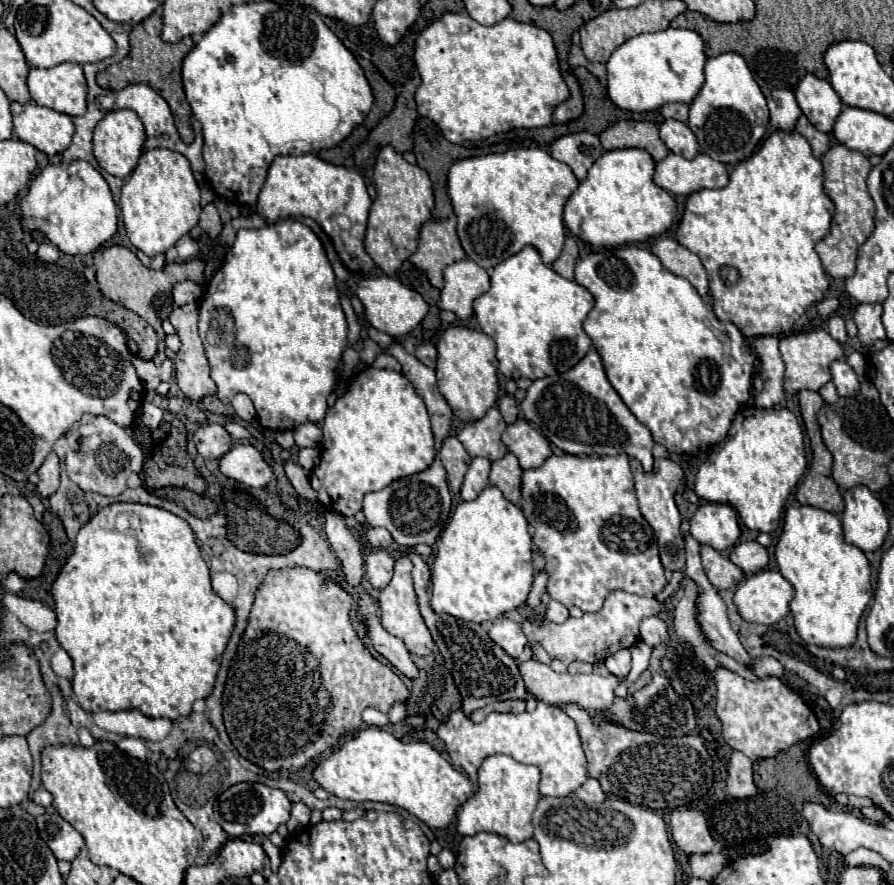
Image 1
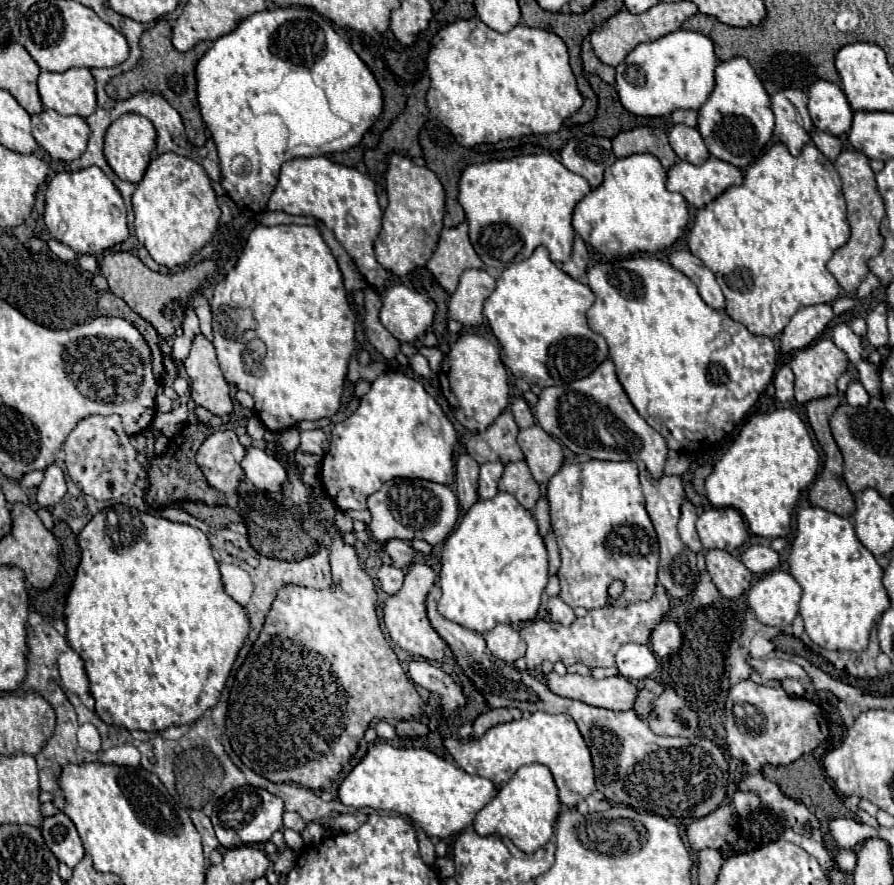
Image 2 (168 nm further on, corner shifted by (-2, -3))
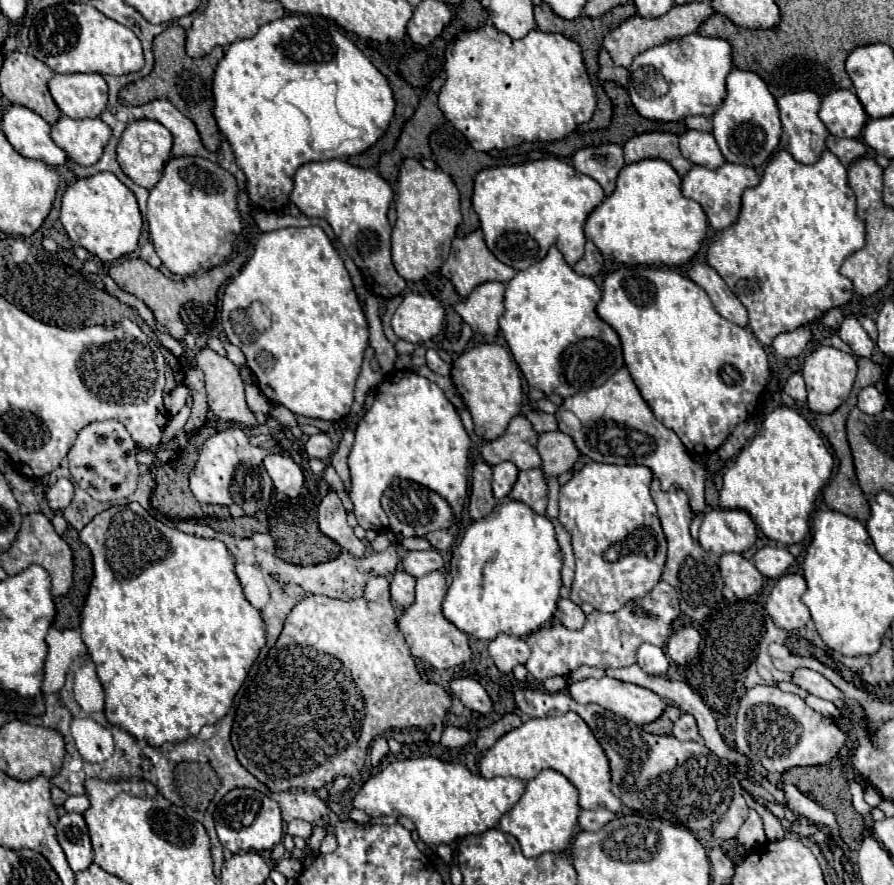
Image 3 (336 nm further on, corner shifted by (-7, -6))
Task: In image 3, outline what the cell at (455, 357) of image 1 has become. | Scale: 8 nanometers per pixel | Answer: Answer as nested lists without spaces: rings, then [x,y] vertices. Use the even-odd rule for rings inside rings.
[[[478,344],[454,360],[450,376],[456,392],[472,414],[476,436],[484,440],[494,440],[502,436],[510,418],[520,412],[522,404],[520,370],[508,350],[500,344]]]

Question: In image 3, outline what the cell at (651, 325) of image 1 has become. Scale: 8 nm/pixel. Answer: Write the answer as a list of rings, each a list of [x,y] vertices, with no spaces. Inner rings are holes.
[[[634,266],[608,274],[602,282],[602,300],[596,312],[620,336],[624,364],[652,414],[678,434],[690,454],[716,450],[754,412],[760,392],[772,378],[768,354],[756,336],[722,318],[714,310],[708,294],[676,270]]]

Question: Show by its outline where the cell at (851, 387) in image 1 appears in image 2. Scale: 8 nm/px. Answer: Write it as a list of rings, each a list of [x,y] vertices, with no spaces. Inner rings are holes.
[[[851,381],[847,387],[847,403],[853,407],[865,407],[869,403],[869,395],[859,381]]]

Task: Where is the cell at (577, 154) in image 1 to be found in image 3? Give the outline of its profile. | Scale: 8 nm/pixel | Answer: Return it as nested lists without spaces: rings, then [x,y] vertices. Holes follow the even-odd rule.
[[[600,144],[582,148],[572,156],[572,164],[578,172],[594,178],[604,188],[606,196],[612,194],[616,176],[626,166],[622,158],[622,146],[618,144]]]

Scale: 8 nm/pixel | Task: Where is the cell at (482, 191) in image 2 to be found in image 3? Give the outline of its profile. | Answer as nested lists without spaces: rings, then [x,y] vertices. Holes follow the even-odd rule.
[[[555,157],[486,168],[476,174],[472,194],[472,206],[480,218],[488,250],[514,270],[540,262],[554,242],[566,264],[574,266],[584,254],[584,220],[602,200],[604,190],[596,180]]]

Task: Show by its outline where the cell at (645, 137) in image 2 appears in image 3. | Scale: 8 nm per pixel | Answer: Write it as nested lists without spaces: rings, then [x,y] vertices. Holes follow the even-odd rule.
[[[646,132],[646,134],[630,138],[624,144],[626,164],[644,160],[644,158],[668,160],[668,164],[672,164],[672,168],[676,168],[680,176],[684,176],[692,166],[678,148],[678,136],[666,134],[666,132]]]

